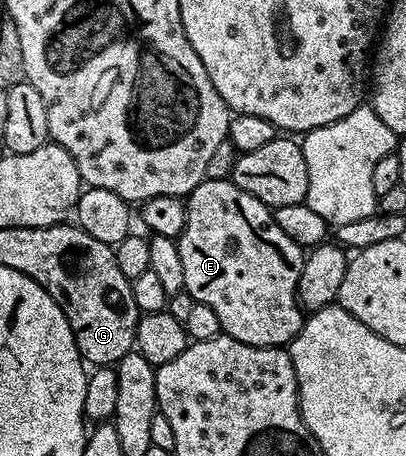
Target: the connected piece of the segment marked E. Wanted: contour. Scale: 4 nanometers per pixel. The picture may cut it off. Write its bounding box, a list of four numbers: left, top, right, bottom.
[176,181,306,348]

